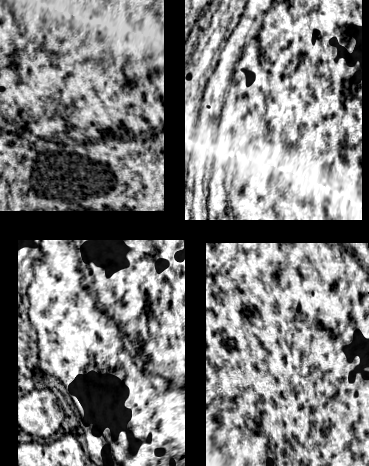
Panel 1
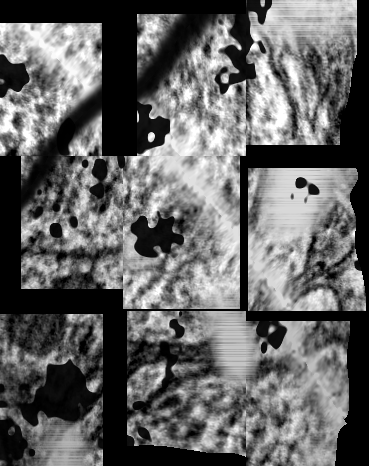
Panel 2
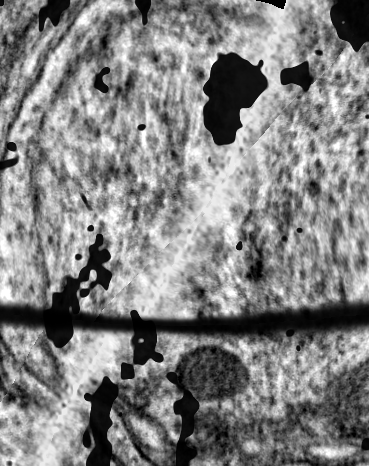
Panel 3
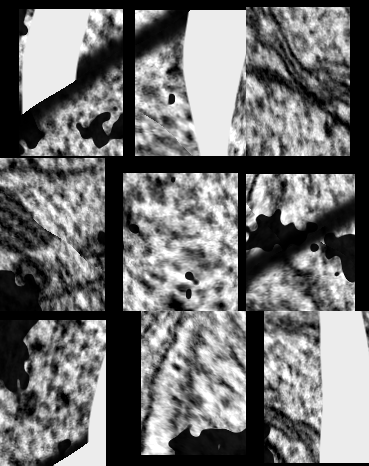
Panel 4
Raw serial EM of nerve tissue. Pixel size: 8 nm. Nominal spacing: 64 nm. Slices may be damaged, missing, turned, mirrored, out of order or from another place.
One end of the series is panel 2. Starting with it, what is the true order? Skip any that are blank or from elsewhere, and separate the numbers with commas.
2, 3, 1, 4

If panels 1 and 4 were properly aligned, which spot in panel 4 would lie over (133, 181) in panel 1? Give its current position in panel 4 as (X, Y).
(38, 210)

